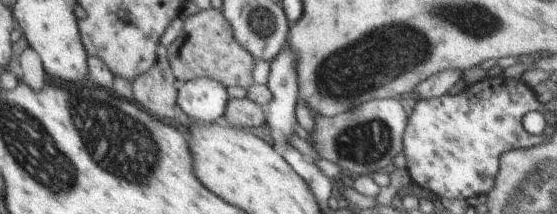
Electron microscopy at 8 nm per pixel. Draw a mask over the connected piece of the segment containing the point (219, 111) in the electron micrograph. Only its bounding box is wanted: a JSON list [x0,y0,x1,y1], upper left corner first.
[176,77,229,123]

